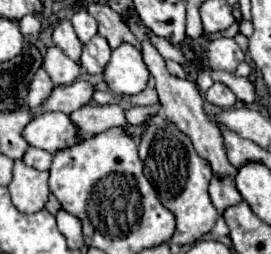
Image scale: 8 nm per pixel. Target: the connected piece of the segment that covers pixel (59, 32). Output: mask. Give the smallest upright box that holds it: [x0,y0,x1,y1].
[54,20,82,64]

